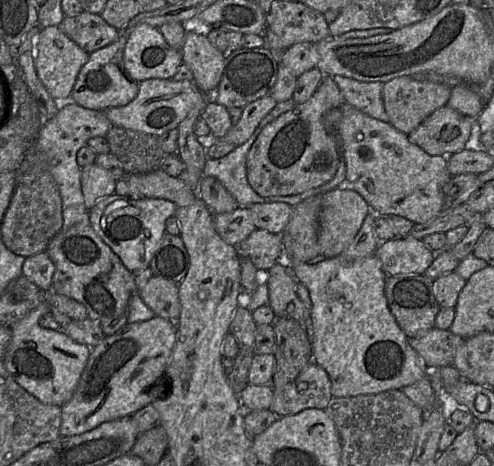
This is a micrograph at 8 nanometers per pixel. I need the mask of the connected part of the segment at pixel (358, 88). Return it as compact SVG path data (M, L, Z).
M334 75L333 78L339 87L344 100L349 105L362 111L372 118L389 122L382 99L382 82L361 82L352 78Z

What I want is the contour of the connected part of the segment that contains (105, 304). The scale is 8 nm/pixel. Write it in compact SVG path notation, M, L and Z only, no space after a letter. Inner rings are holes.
M89 221L63 228L49 242L46 252L55 266L52 291L83 304L87 309L88 318L100 322L105 337L116 334L128 324L130 301L132 296L138 292L134 275L111 248L103 242Z

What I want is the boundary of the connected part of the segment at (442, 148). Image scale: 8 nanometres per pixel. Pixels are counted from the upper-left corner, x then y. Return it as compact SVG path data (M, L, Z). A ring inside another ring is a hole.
M443 106L428 116L408 139L432 156L446 156L465 149L473 127L472 118Z

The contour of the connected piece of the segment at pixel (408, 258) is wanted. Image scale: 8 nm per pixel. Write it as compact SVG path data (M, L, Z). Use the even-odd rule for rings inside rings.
M411 235L382 241L375 252L387 276L424 274L435 254L422 240Z

